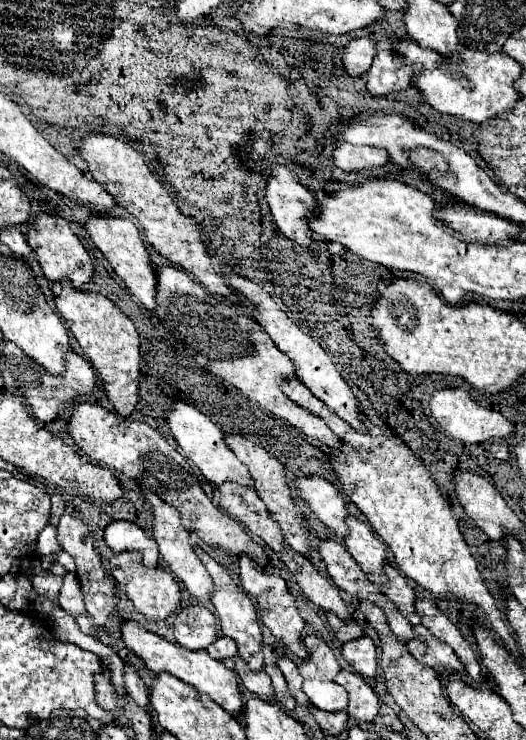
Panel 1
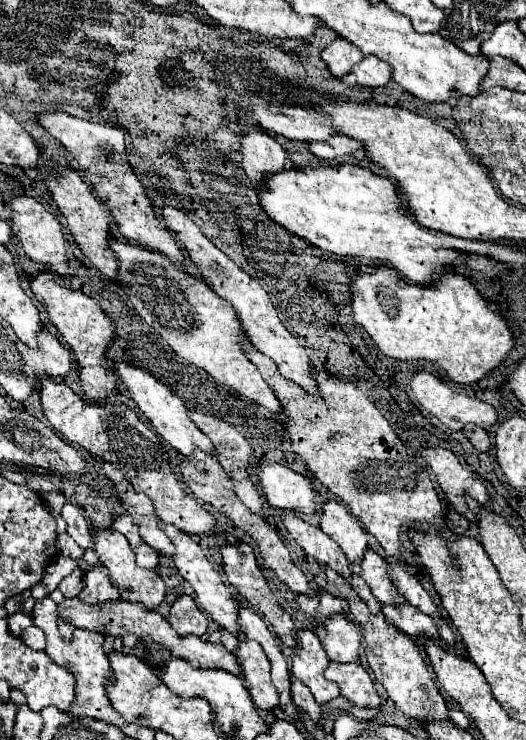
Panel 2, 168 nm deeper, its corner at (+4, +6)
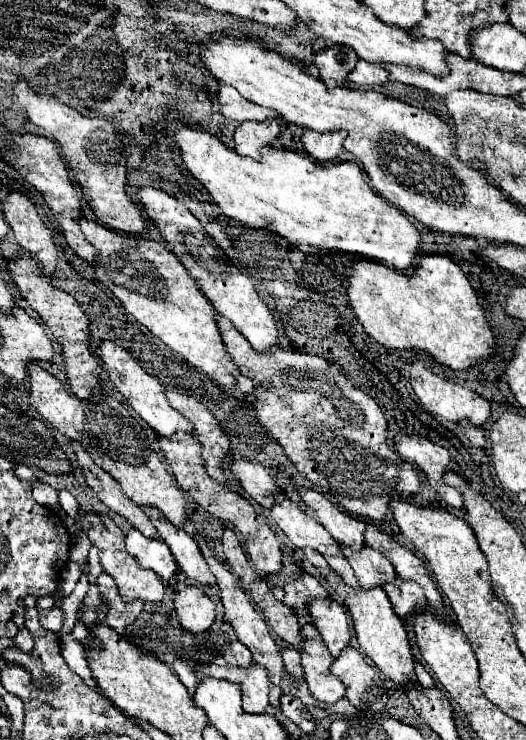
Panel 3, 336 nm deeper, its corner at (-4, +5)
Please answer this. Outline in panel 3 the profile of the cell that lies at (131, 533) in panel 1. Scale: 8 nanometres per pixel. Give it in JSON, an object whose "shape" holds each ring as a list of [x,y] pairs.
{"shape":[[[132,528],[126,536],[126,550],[142,568],[154,570],[162,580],[172,578],[172,574],[176,572],[176,560],[170,554],[170,548],[160,540],[142,536],[136,528]]]}

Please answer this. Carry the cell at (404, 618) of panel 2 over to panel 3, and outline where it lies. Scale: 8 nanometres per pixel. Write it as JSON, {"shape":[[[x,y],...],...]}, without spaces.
{"shape":[[[396,578],[394,584],[386,584],[382,588],[388,594],[394,612],[402,620],[406,620],[406,616],[414,616],[416,612],[420,612],[420,608],[426,608],[428,606],[426,596],[424,596],[422,588],[416,582]]]}

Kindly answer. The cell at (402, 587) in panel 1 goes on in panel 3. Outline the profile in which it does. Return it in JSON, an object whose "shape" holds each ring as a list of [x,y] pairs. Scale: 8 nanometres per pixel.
{"shape":[[[346,546],[344,548],[344,556],[348,558],[354,574],[360,580],[360,586],[364,590],[372,590],[372,588],[380,588],[388,582],[394,582],[396,578],[396,570],[390,564],[390,560],[376,552],[372,546],[364,546],[362,552],[354,552]]]}

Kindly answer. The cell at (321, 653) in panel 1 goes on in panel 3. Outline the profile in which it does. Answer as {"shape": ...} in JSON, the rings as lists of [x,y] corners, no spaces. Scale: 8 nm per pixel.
{"shape":[[[306,624],[302,628],[302,642],[304,648],[300,652],[302,652],[304,678],[308,682],[312,696],[320,702],[336,704],[344,696],[344,686],[330,672],[334,658],[326,650],[326,644],[320,632],[314,628],[314,624]]]}

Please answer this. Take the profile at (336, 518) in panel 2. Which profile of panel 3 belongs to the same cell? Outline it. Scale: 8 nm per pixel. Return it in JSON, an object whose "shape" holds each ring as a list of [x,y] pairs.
{"shape":[[[300,488],[300,496],[312,510],[316,510],[320,524],[332,534],[334,540],[338,540],[340,544],[350,546],[354,550],[362,550],[366,522],[340,510],[320,492],[314,492],[310,488]]]}

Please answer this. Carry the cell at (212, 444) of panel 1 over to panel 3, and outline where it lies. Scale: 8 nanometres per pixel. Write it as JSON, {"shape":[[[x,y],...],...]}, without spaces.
{"shape":[[[102,342],[98,346],[98,356],[102,358],[102,366],[104,370],[108,370],[110,380],[114,382],[114,386],[122,392],[122,396],[132,404],[132,408],[160,434],[160,436],[174,436],[176,432],[184,430],[188,434],[194,432],[194,426],[190,424],[190,420],[186,420],[178,410],[174,410],[166,398],[164,386],[158,382],[158,378],[150,376],[130,354],[128,350],[124,350],[122,346],[114,344],[114,342]]]}

